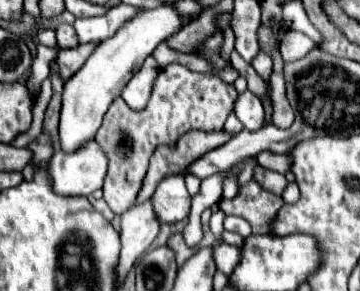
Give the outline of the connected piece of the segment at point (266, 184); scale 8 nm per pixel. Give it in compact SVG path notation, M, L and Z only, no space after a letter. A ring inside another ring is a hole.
M259 164L253 168L253 180L257 180L257 184L261 184L261 188L265 188L277 196L281 196L283 188L287 186L287 180L283 174L279 174L275 170L267 170Z

